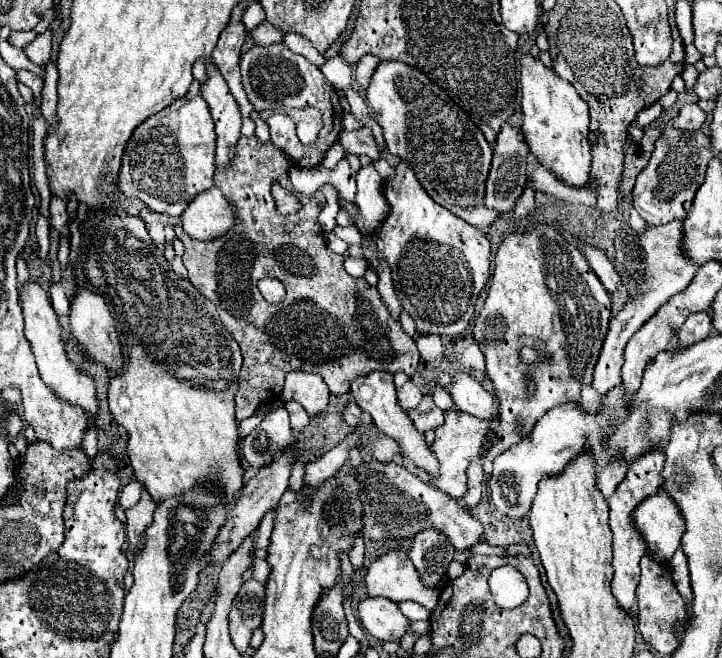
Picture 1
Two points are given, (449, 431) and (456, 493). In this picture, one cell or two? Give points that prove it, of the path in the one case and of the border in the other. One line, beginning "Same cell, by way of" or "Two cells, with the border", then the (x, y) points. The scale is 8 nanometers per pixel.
Same cell, by way of (447, 480)

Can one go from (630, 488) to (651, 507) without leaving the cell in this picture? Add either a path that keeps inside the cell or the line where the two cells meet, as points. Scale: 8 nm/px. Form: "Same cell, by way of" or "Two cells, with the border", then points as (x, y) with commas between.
Two cells, with the border (647, 554), (647, 542), (643, 539), (643, 536), (640, 536), (639, 530), (635, 527), (633, 513), (647, 497), (652, 497), (662, 491)

